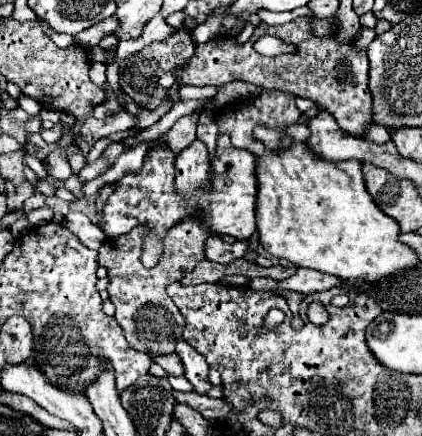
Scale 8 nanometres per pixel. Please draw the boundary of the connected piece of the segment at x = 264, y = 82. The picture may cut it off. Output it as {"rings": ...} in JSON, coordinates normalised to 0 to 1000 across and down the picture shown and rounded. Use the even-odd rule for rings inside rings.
{"rings":[[[706,39],[664,62],[640,62],[616,53],[592,94],[564,99],[550,80],[521,80],[483,103],[464,108],[464,126],[431,158],[422,158],[422,186],[436,195],[536,195],[545,186],[583,186],[607,200],[692,209],[706,222],[749,232],[763,250],[782,255],[787,268],[815,300],[834,310],[858,310],[863,287],[877,278],[882,222],[872,209],[872,131],[863,112],[848,112],[839,94],[810,99],[796,76],[773,85],[744,80],[744,39]],[[621,80],[654,80],[673,99],[697,103],[697,122],[673,122],[659,131],[626,131],[602,117],[602,94]]]}

